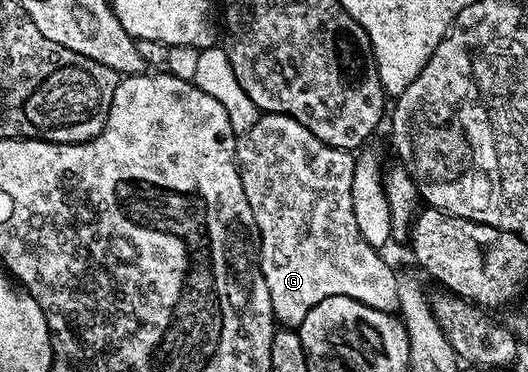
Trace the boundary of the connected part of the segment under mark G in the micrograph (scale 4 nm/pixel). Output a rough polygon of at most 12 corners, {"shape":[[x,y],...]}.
{"shape":[[261,114],[236,140],[272,314],[399,308],[356,159]]}

